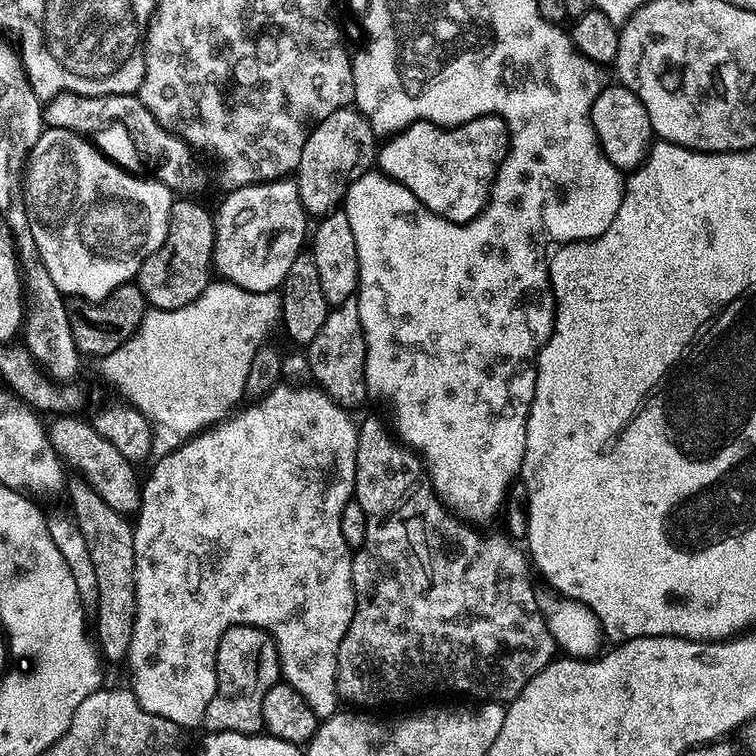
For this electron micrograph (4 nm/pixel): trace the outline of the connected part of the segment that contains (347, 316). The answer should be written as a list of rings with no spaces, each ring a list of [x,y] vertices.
[[[358,299],[335,305],[318,334],[306,344],[309,373],[330,399],[345,410],[353,410],[370,396],[366,382],[366,338],[362,318],[358,314]]]

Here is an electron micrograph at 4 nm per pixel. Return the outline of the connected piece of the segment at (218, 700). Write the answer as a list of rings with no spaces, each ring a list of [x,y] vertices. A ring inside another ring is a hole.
[[[239,624],[222,634],[216,651],[216,693],[210,698],[210,706],[206,706],[203,727],[208,732],[241,732],[251,736],[264,732],[262,718],[262,701],[266,698],[266,690],[270,686],[281,683],[280,651],[276,648],[275,638],[249,624]]]

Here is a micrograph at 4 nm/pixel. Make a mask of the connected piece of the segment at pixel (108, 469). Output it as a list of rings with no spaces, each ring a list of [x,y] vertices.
[[[60,414],[55,417],[56,420],[51,425],[47,425],[46,433],[50,446],[56,452],[60,463],[72,468],[77,477],[89,484],[90,487],[114,510],[125,514],[135,514],[140,510],[140,490],[141,481],[136,481],[136,472],[133,461],[126,459],[111,444],[94,430],[94,426],[87,419],[79,420],[76,414]]]

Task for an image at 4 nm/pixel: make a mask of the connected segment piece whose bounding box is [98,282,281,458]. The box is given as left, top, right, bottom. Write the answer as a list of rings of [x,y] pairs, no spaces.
[[[213,282],[201,296],[194,298],[194,302],[178,310],[152,308],[145,312],[138,330],[125,344],[108,356],[99,357],[101,374],[120,390],[127,403],[133,404],[150,422],[150,452],[153,457],[170,454],[196,433],[224,419],[245,399],[250,358],[254,358],[260,345],[265,343],[264,334],[268,326],[280,315],[281,297],[276,292],[247,292],[227,282]]]

